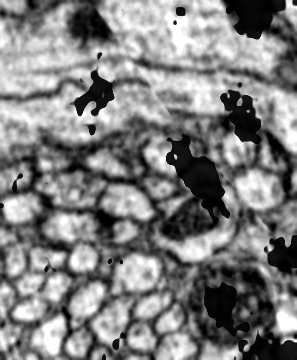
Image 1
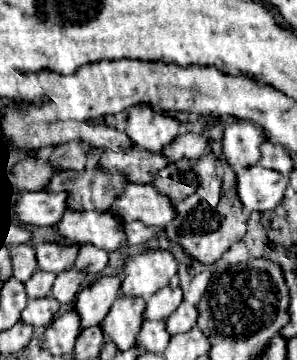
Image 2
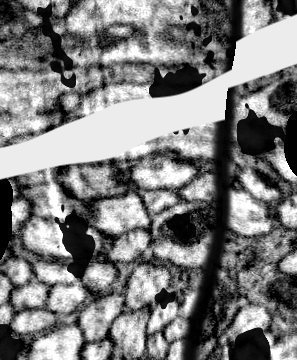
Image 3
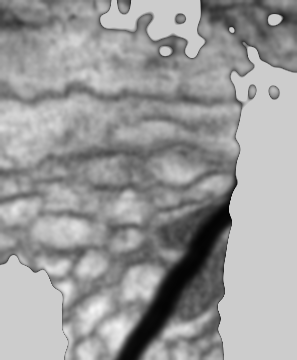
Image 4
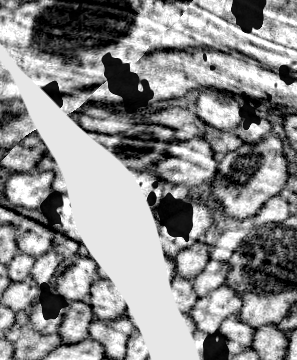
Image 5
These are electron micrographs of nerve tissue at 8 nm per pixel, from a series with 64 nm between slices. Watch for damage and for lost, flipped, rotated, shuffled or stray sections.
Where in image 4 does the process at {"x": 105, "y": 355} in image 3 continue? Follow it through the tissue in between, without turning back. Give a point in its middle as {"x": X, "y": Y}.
{"x": 87, "y": 352}

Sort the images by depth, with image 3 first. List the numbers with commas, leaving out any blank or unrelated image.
3, 4, 1, 2, 5

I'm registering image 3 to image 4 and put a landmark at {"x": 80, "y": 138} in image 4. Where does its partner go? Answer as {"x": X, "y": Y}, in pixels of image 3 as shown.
{"x": 67, "y": 109}

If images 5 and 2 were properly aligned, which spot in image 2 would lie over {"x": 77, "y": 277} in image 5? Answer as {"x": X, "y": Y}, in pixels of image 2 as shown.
{"x": 104, "y": 291}

